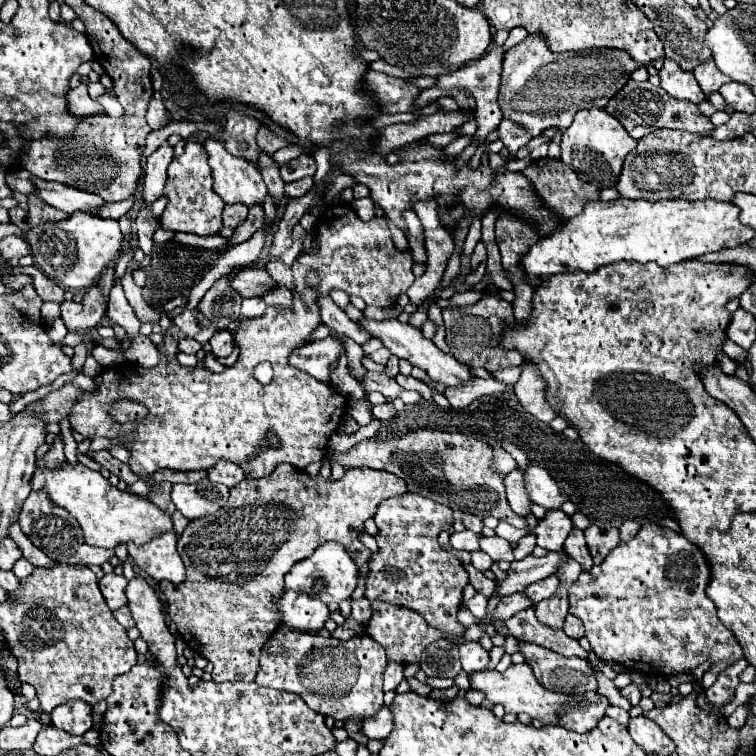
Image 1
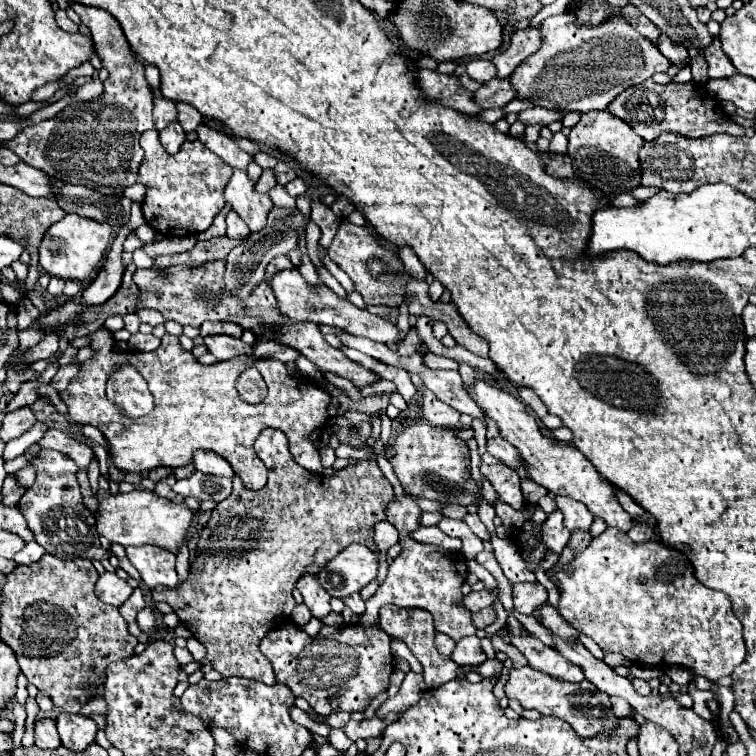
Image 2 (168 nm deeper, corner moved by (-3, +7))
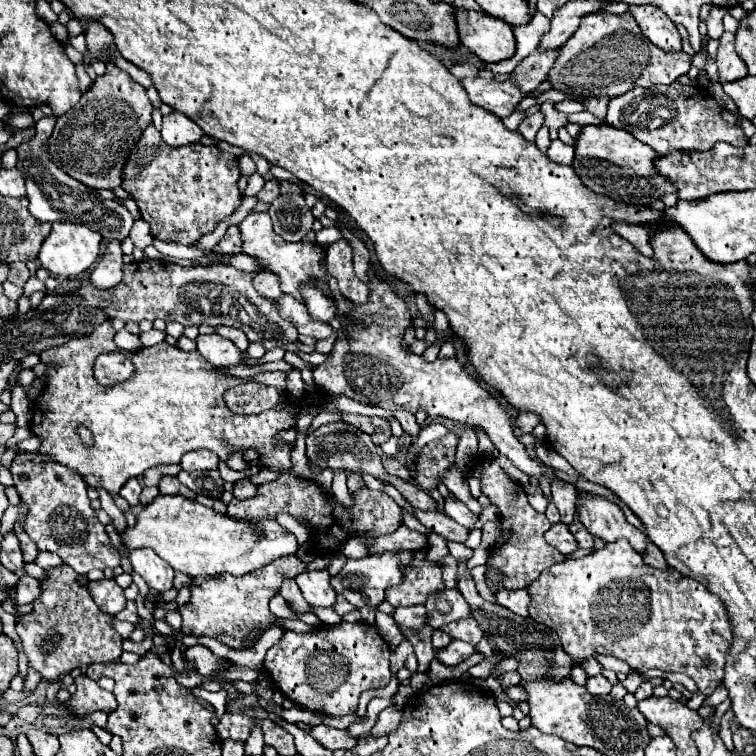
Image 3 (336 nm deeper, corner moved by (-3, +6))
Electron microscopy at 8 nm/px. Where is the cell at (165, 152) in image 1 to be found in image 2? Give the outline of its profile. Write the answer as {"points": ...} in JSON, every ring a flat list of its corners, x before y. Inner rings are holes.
{"points":[[172,121,166,129,160,131,160,141,162,141,164,149,170,155,174,155,174,153,178,153,180,145,186,141,186,133,184,133,184,129,182,129,182,125,178,121]]}

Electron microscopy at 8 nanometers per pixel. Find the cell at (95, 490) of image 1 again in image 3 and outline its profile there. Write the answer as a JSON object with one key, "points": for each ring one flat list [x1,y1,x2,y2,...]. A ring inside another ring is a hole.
{"points":[[160,494,150,504,142,506,136,518,136,526,126,526,120,538,128,550,156,550,156,554,164,558,174,570,188,576,214,576,224,572,242,576,298,550,294,534,286,532,276,520,264,520,260,526,250,526,224,514,216,514,212,508,206,508,180,494]]}

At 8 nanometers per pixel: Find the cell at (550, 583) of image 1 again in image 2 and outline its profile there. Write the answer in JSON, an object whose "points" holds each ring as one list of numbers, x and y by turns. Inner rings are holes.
{"points":[[516,583,512,587,514,591,514,609,524,613,524,615,532,615,532,611,546,603,548,593,540,583]]}

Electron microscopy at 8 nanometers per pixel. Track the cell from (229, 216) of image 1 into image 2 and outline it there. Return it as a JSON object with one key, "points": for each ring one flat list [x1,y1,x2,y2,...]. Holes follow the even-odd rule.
{"points":[[230,211,228,213,228,217,226,217,226,223,228,223,228,231,226,231,226,237,230,237,230,239,236,239,236,241,244,241,248,235,250,235,250,231,248,231,248,227,244,225,244,221,234,213,234,211]]}

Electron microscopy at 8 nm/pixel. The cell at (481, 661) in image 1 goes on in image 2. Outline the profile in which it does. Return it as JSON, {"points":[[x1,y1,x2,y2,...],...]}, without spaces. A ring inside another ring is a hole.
{"points":[[472,635,472,637,464,637,462,641,456,643,450,659,456,665,464,667,464,665,482,665,486,661,486,655,480,647,480,639,476,635]]}

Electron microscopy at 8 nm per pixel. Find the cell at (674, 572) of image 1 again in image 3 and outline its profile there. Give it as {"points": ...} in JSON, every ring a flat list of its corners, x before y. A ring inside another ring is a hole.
{"points":[[616,540,584,558,568,558,554,564,534,580,528,592,532,594,530,616,540,624,550,626,560,636,566,654,572,658,586,660,594,654,606,654,628,662,636,672,646,672,650,668,684,672,706,696,710,696,724,678,726,654,734,640,732,620,724,602,704,584,682,576,674,568,658,570,648,566,628,540]]}

